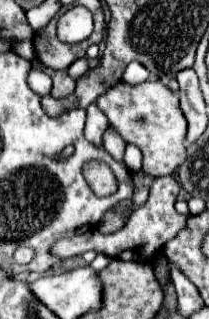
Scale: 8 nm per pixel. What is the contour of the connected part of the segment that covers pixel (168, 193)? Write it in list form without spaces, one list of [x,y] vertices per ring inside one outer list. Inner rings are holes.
[[[172,175],[158,177],[151,185],[147,202],[128,215],[128,221],[120,231],[110,233],[110,235],[104,235],[100,231],[90,231],[90,233],[84,233],[84,235],[76,235],[72,239],[60,239],[54,245],[50,245],[50,253],[64,261],[68,257],[82,255],[88,249],[94,249],[96,253],[104,253],[104,255],[108,255],[112,259],[142,261],[142,263],[144,261],[152,261],[154,251],[164,247],[164,243],[168,243],[172,237],[176,237],[178,231],[186,225],[188,217],[180,215],[174,209],[178,191],[180,191],[180,185]]]

